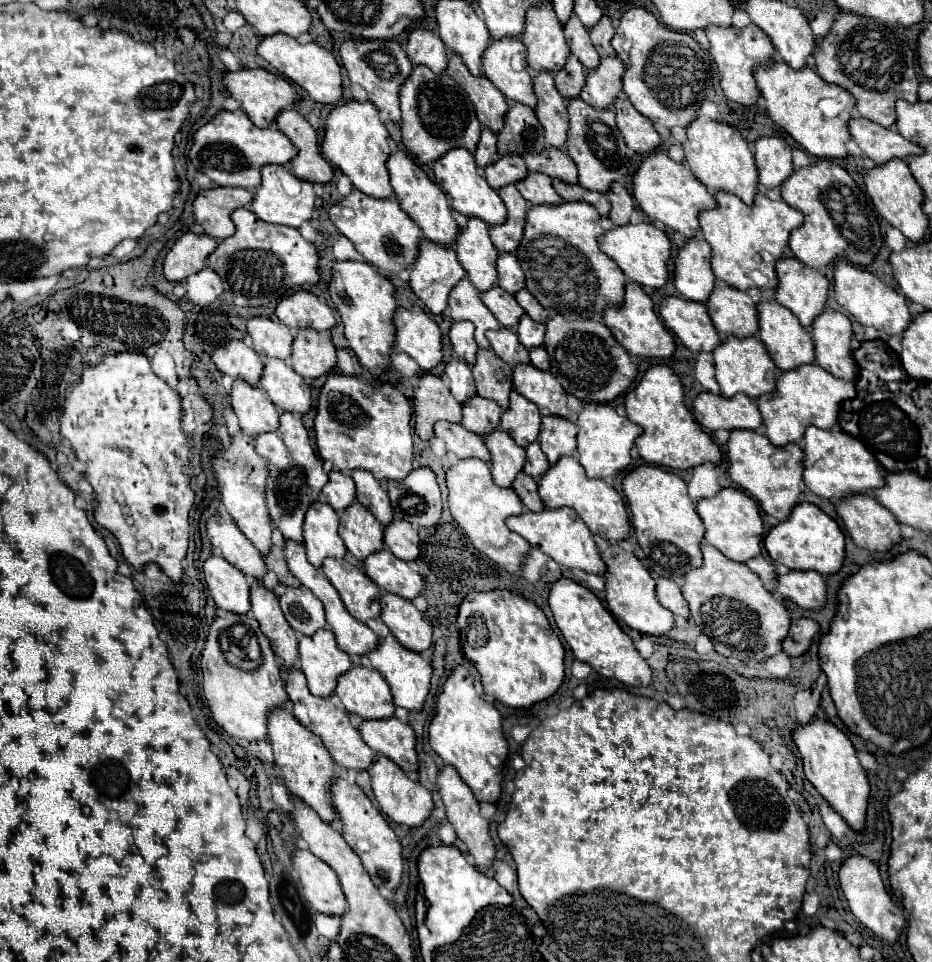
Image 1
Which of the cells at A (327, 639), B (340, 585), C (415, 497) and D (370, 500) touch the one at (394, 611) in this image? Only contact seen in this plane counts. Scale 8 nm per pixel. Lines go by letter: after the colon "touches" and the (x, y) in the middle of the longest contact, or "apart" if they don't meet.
A: apart
B: touches (380, 603)
C: apart
D: apart

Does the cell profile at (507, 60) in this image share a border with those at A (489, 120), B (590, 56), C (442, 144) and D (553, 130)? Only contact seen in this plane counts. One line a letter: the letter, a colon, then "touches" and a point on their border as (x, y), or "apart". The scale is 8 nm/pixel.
A: touches (497, 88)
B: apart
C: apart
D: touches (534, 92)

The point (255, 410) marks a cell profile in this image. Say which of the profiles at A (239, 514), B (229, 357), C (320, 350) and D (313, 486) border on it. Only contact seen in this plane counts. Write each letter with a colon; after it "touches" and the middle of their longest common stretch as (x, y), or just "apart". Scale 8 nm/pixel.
A: touches (247, 434)
B: touches (247, 383)
C: apart
D: touches (270, 431)

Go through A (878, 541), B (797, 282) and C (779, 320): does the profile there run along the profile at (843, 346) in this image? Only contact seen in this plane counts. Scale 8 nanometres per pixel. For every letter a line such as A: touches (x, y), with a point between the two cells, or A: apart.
A: apart
B: touches (817, 317)
C: touches (813, 345)

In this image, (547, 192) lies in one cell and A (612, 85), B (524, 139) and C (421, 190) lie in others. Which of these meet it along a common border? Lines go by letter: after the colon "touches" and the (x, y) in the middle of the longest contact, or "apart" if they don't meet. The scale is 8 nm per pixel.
A: apart
B: apart
C: apart

